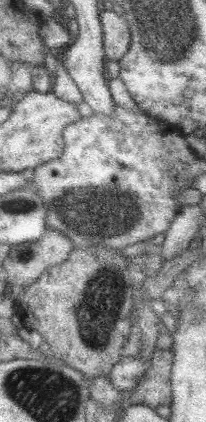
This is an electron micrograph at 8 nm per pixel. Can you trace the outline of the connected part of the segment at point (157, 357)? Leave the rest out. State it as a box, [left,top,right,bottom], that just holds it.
[132,349,175,406]

